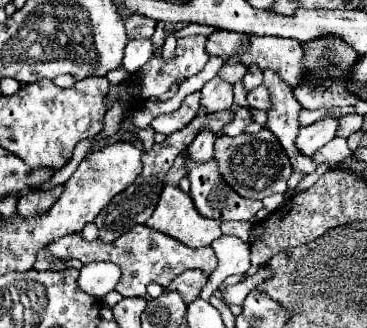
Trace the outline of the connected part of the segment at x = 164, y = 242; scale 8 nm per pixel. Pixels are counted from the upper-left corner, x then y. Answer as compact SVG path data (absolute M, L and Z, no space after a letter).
M142 224L134 226L130 232L122 234L112 244L106 244L102 240L86 242L80 234L72 234L72 236L64 236L64 238L56 240L54 244L48 246L48 250L58 258L78 258L82 264L90 264L96 260L118 264L122 270L122 278L120 278L116 290L122 296L142 296L142 294L146 294L146 284L150 284L150 282L158 282L162 288L166 288L178 274L182 274L188 268L202 270L210 278L210 274L218 262L214 250L210 246L194 250L194 248L188 248L188 246L180 244L178 240L174 240L166 234L160 234Z

